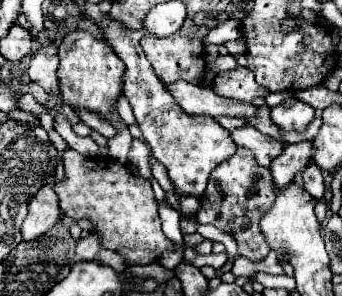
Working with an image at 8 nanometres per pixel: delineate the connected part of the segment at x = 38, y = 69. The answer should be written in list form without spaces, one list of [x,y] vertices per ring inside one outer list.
[[[42,45],[34,59],[30,61],[28,67],[28,77],[30,81],[42,85],[46,93],[54,93],[60,97],[58,91],[58,77],[56,77],[56,67],[58,67],[58,57],[56,57],[56,47],[54,45]]]

